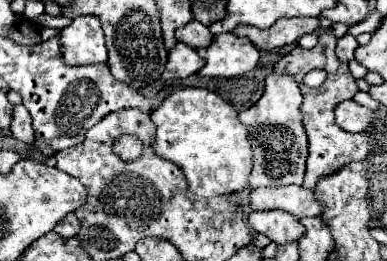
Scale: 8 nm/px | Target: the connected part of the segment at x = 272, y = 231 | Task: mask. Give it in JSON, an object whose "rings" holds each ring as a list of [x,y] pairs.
{"rings":[[[254,210],[250,212],[248,220],[254,232],[266,234],[276,244],[294,242],[304,234],[300,220],[282,210]]]}

